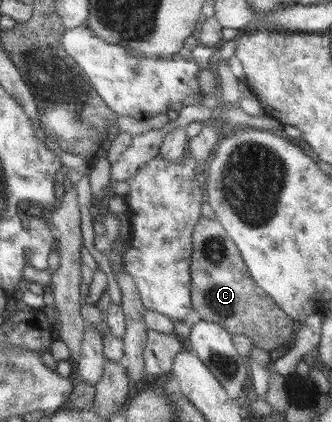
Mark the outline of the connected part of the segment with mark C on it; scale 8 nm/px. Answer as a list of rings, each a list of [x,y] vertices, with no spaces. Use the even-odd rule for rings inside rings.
[[[201,217],[193,227],[189,275],[190,303],[200,319],[213,321],[232,335],[248,337],[254,347],[267,353],[292,343],[297,324],[253,281],[237,246],[213,217]]]

